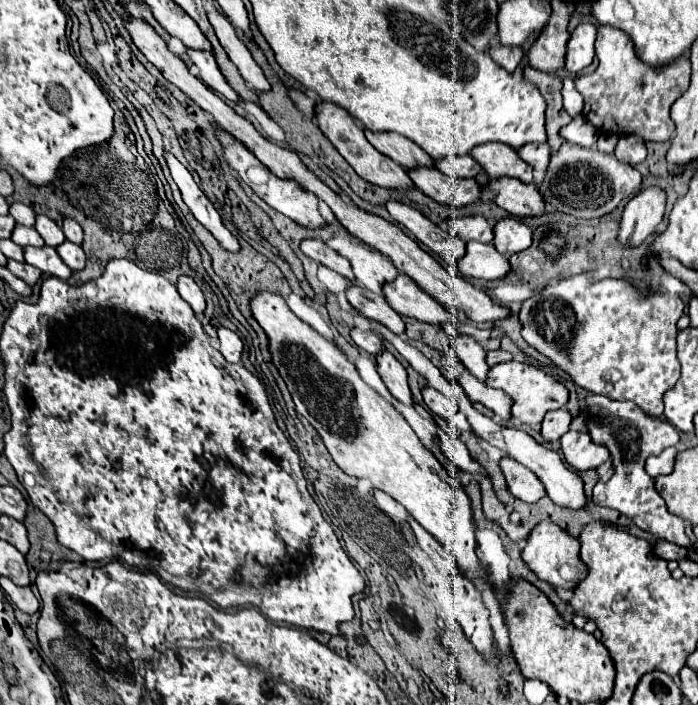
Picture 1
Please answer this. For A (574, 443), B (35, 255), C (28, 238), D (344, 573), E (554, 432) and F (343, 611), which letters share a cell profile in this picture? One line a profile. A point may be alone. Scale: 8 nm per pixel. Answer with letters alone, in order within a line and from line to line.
A
B
C
D F
E

